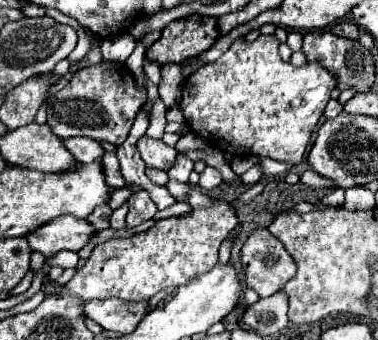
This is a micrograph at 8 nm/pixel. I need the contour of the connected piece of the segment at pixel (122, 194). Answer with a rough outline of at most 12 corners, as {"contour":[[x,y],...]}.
{"contour":[[125,186],[113,191],[107,203],[112,210],[120,207],[131,196]]}

